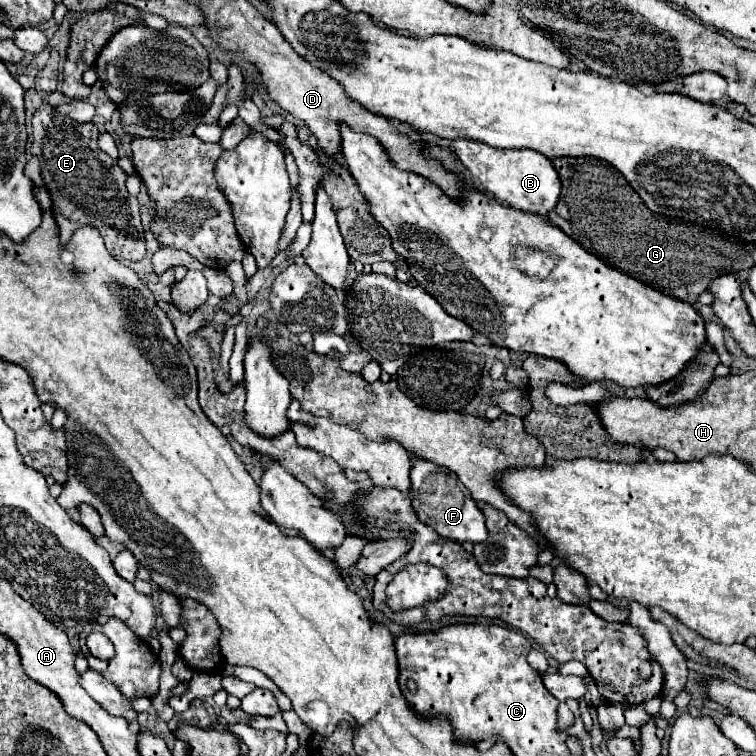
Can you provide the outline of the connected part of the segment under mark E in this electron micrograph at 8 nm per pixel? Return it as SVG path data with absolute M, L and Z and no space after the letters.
M44 103L32 117L34 141L30 153L40 159L42 179L52 197L52 211L60 231L60 243L66 245L80 227L96 227L104 237L106 249L116 259L140 261L146 255L140 205L126 189L128 175L118 167L118 159L108 157L96 143L94 123L76 123L68 115L56 115L56 107Z

